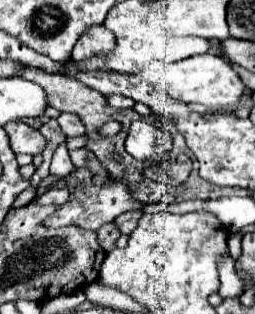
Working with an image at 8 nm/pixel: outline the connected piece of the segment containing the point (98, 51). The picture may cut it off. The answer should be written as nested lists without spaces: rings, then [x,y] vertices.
[[[91,26],[83,38],[77,42],[77,46],[73,48],[73,60],[75,62],[83,62],[87,58],[93,56],[101,56],[105,58],[109,54],[109,50],[115,48],[115,38],[113,32],[109,32],[105,26]]]

